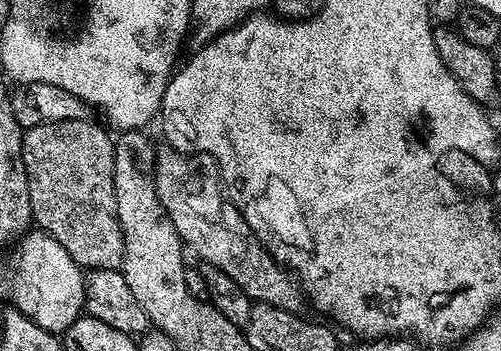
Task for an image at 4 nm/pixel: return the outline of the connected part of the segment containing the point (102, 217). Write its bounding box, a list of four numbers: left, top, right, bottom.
[23,120,123,270]

